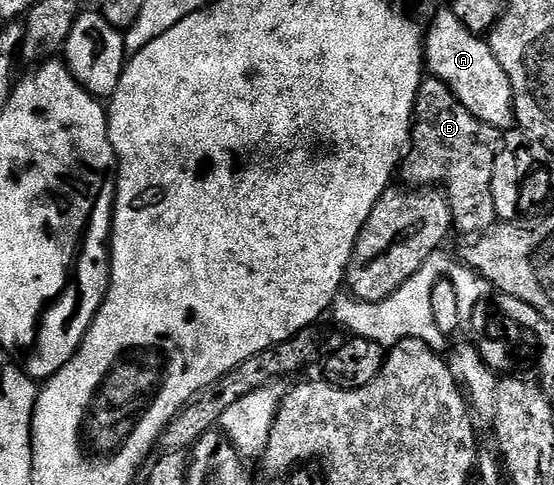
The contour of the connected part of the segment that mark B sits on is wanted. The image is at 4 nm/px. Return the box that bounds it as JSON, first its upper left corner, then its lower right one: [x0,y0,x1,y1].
[401,79,501,237]

